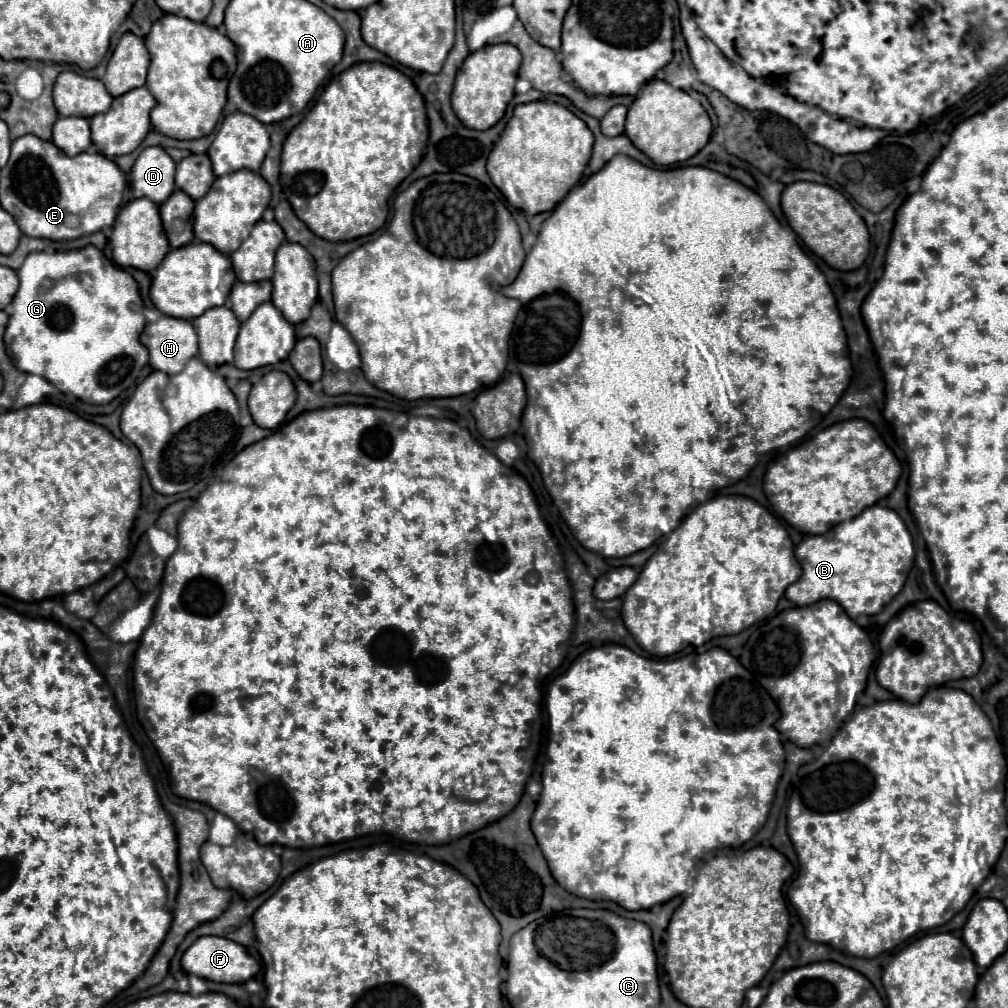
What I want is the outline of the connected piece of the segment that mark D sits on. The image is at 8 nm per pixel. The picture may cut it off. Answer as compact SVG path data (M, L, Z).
M145 147L129 173L129 183L133 197L147 197L153 203L161 205L169 193L175 191L175 161L165 153L163 147Z

